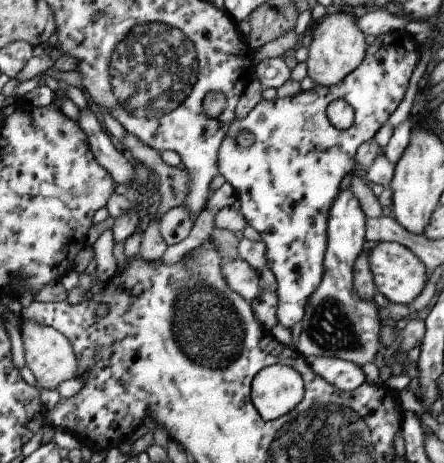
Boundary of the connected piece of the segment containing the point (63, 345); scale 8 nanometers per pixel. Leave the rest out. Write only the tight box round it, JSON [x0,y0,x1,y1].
[20,319,77,389]

